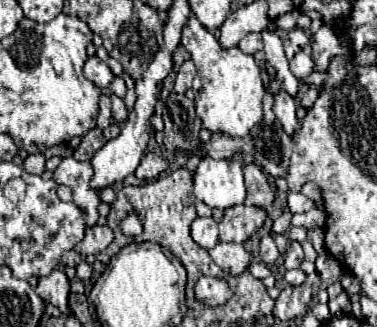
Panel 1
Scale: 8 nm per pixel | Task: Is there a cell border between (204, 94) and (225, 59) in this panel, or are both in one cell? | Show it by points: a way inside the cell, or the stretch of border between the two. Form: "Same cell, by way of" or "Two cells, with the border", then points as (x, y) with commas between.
Same cell, by way of (223, 91)

